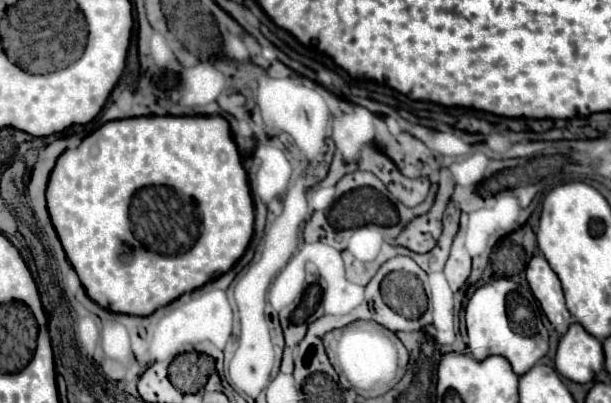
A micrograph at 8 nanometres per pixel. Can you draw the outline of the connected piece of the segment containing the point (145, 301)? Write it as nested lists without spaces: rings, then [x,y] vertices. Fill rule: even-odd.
[[[148,115],[108,121],[88,135],[80,147],[66,149],[62,157],[58,157],[58,165],[50,175],[46,199],[68,261],[76,269],[90,299],[104,309],[126,315],[146,317],[180,295],[194,291],[230,271],[232,265],[244,255],[254,233],[254,203],[248,175],[242,167],[230,125],[220,115]],[[150,185],[174,185],[178,193],[186,193],[186,197],[194,197],[198,201],[198,209],[202,209],[202,231],[199,231],[198,245],[185,253],[173,255],[152,253],[142,247],[130,229],[128,209],[132,195]]]

